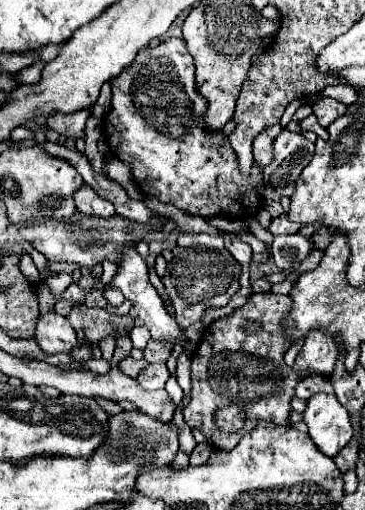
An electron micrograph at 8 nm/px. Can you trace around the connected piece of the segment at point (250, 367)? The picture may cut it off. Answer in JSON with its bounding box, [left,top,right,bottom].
[183,294,339,450]

